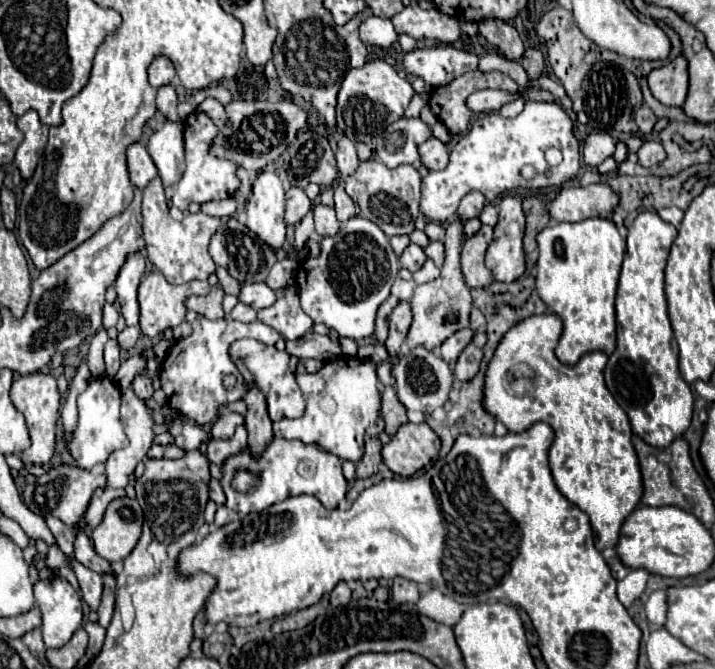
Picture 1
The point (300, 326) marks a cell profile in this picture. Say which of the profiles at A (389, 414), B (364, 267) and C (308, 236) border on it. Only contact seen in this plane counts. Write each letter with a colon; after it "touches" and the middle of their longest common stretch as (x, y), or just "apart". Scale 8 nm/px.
A: apart
B: touches (301, 306)
C: apart

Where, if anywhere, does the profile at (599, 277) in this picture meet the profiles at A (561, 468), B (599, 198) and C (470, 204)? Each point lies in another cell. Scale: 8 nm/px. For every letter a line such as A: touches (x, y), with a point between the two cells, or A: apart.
A: touches (559, 338)
B: touches (579, 221)
C: apart

